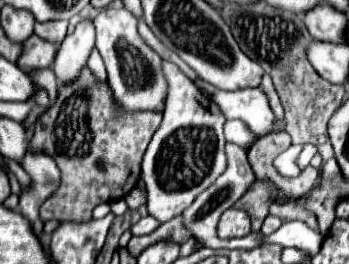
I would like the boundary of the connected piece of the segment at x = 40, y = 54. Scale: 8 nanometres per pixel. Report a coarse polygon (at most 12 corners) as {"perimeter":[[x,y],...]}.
{"perimeter":[[36,35],[26,39],[16,65],[32,75],[50,67],[58,47]]}

